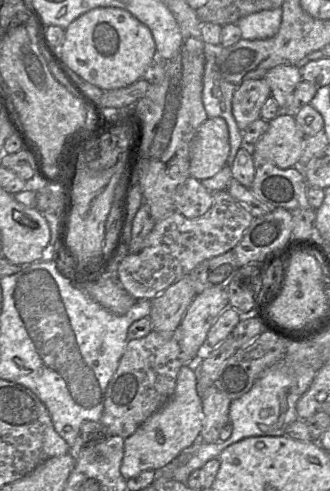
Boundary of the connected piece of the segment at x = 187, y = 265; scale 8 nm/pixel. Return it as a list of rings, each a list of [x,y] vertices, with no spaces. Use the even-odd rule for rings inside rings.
[[[227,190],[212,192],[212,206],[201,217],[189,219],[174,211],[170,216],[155,222],[153,229],[141,243],[138,253],[128,253],[118,264],[116,280],[136,300],[152,300],[168,287],[188,275],[205,260],[232,250],[242,239],[254,217],[248,209],[234,199]]]

